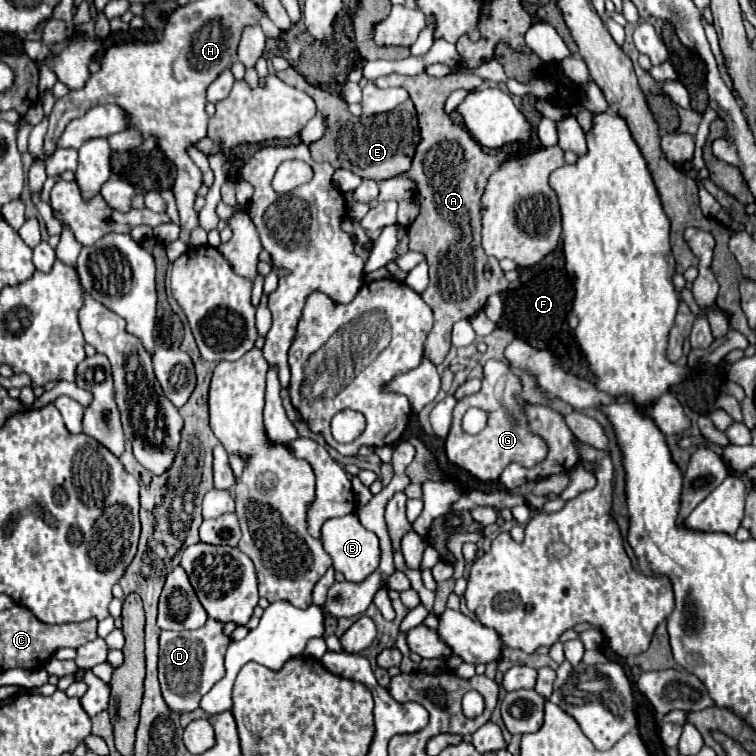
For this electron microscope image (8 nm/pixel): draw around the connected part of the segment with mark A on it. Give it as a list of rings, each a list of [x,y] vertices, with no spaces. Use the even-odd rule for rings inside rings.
[[[466,73],[428,77],[428,75],[386,75],[374,81],[376,87],[404,87],[414,101],[420,127],[420,143],[414,151],[410,171],[402,175],[416,185],[414,203],[420,207],[418,217],[406,227],[410,237],[408,249],[424,253],[430,267],[430,283],[422,299],[434,311],[434,327],[424,343],[424,357],[434,365],[442,363],[450,351],[450,331],[460,319],[468,319],[484,307],[484,301],[492,293],[500,293],[508,287],[504,271],[498,259],[486,257],[480,245],[480,207],[478,199],[486,185],[486,179],[508,155],[488,155],[468,135],[466,129],[456,127],[444,113],[444,101],[454,89],[480,87],[482,79]]]

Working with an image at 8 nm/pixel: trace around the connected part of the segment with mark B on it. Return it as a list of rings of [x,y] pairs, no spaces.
[[[350,513],[344,517],[334,517],[328,519],[322,525],[322,545],[326,549],[326,553],[332,557],[332,565],[336,571],[342,571],[346,581],[362,581],[364,577],[368,577],[380,563],[380,549],[378,549],[378,537],[364,529],[358,515]]]

